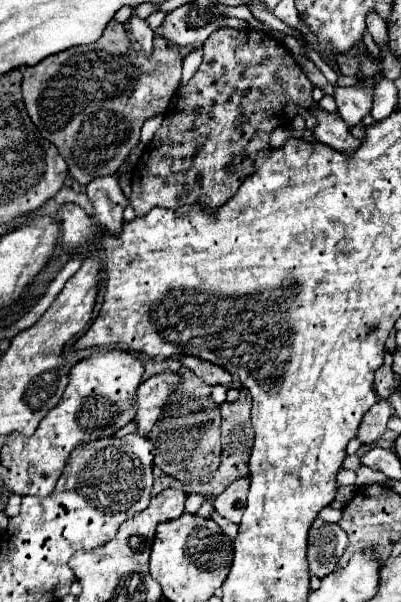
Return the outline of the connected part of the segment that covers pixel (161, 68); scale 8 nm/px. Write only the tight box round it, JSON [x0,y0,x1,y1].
[22,20,184,184]

